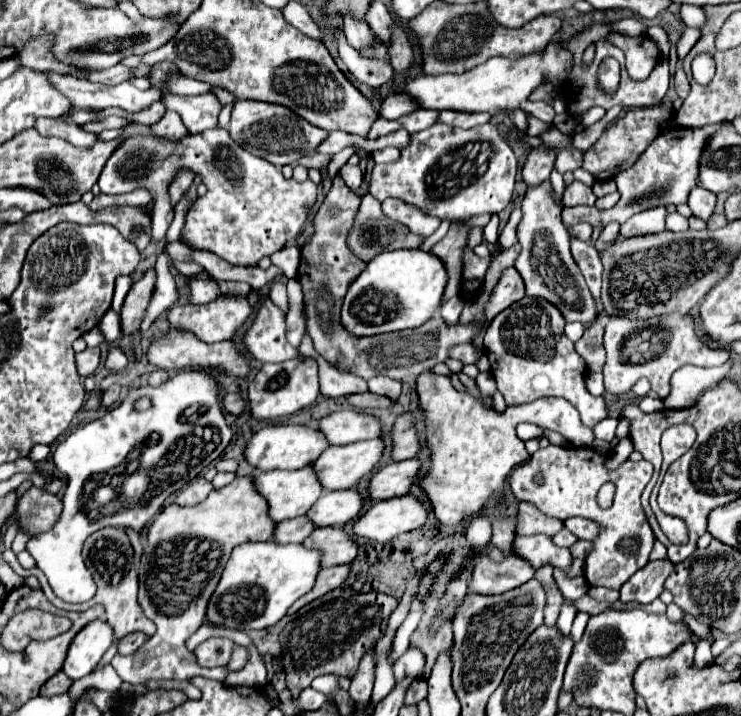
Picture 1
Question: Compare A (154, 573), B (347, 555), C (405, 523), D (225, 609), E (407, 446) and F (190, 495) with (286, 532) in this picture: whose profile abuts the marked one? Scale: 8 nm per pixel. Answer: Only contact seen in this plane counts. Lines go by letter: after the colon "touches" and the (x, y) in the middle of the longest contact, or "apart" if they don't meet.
A: touches (273, 531)
B: touches (309, 535)
C: apart
D: touches (285, 543)
E: apart
F: apart

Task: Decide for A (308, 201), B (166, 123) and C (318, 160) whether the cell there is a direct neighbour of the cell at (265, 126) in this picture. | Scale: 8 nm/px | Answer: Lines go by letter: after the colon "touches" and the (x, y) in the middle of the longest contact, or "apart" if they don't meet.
A: touches (250, 152)
B: apart
C: touches (305, 155)

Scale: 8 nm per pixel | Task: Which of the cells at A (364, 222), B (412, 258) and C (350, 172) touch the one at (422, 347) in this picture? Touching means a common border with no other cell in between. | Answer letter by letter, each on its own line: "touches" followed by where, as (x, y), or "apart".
A: touches (349, 232)
B: touches (371, 335)
C: touches (344, 182)

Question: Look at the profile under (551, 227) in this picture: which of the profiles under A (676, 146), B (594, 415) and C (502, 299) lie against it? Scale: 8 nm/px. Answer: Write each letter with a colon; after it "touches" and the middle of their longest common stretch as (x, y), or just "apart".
A: touches (561, 219)
B: touches (550, 303)
C: touches (522, 279)

